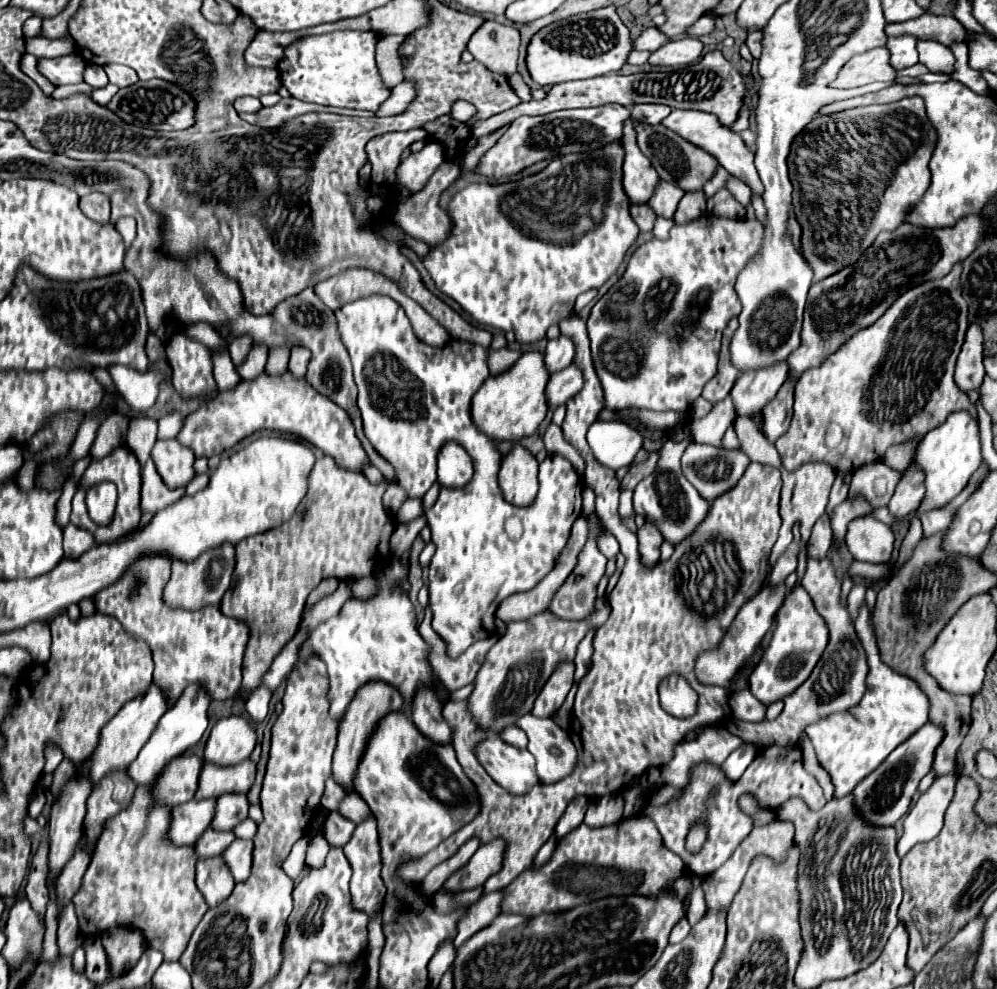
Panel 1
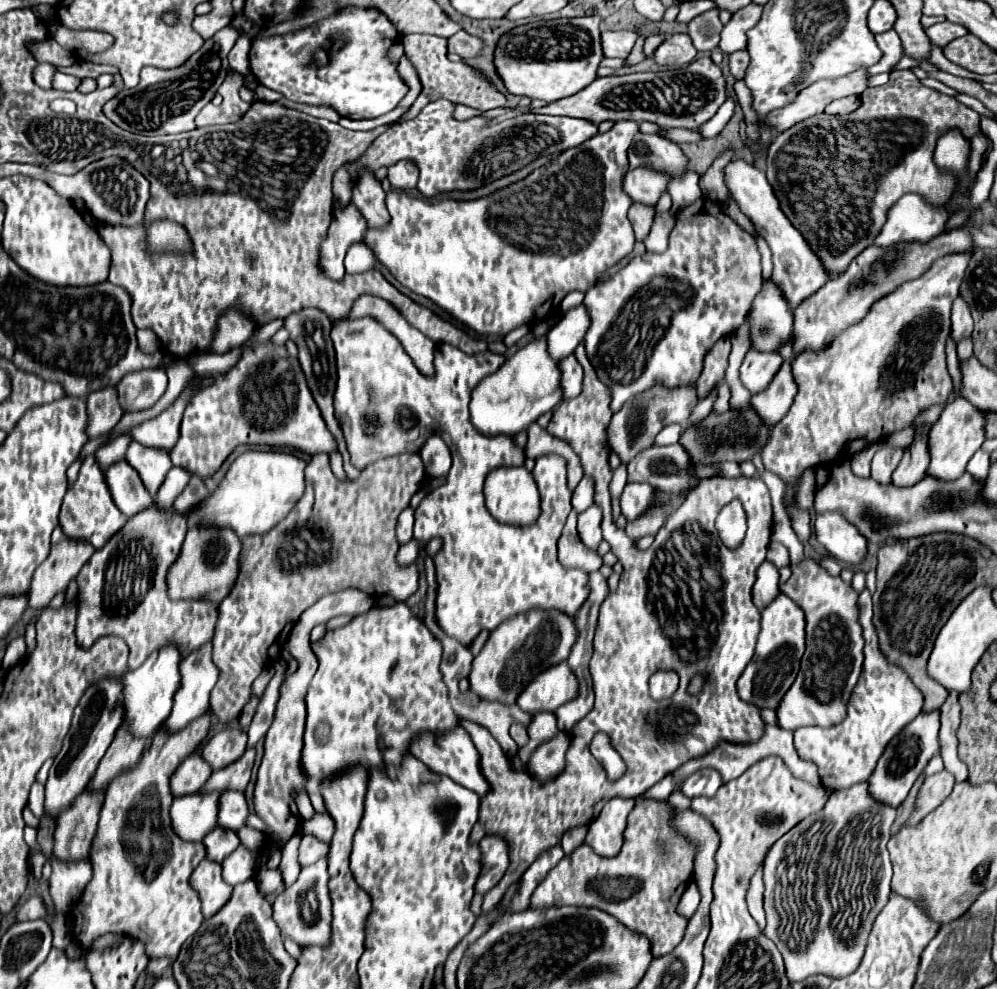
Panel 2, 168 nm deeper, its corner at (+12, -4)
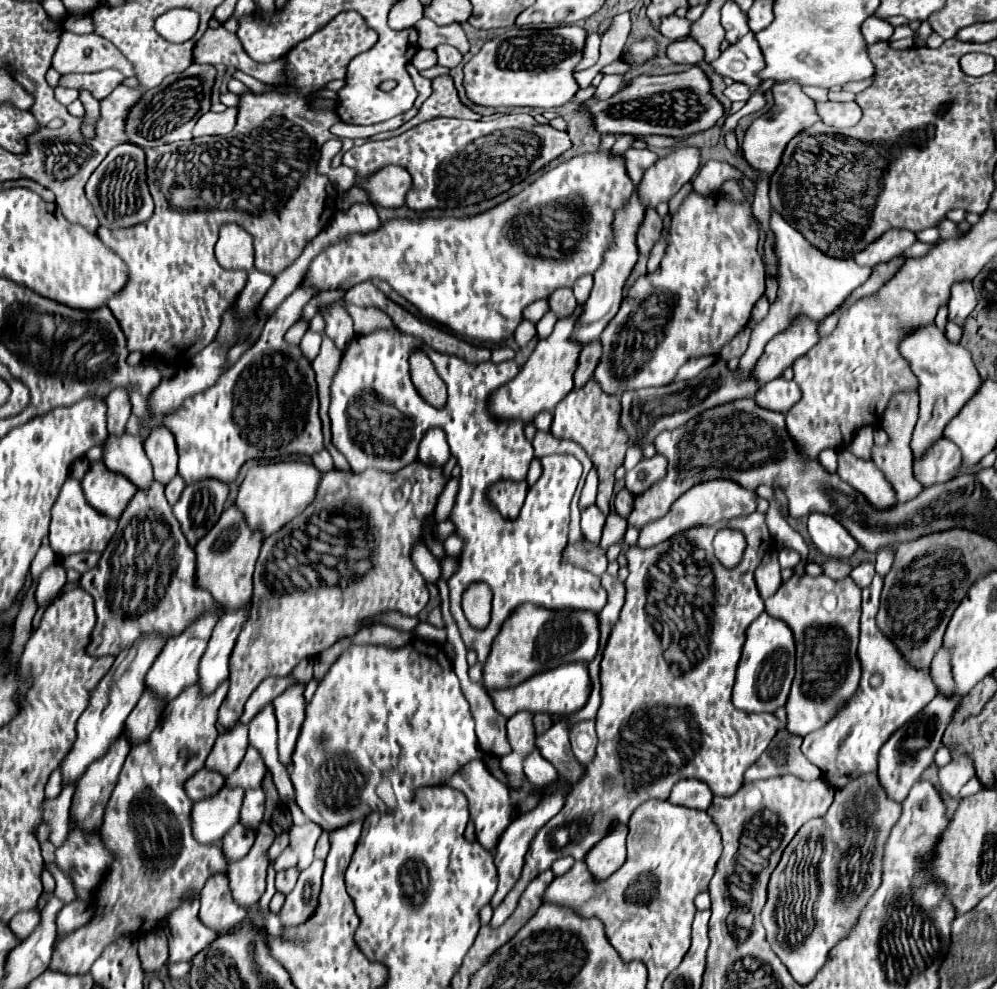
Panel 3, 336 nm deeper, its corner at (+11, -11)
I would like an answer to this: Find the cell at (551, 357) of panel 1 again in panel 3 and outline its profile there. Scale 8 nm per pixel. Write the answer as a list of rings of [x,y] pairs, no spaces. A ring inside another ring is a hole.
[[[637,191],[633,193],[629,205],[625,205],[625,209],[617,211],[615,217],[615,243],[609,249],[609,253],[605,253],[605,261],[601,265],[601,269],[597,269],[595,273],[595,285],[593,291],[589,295],[589,299],[583,303],[583,311],[575,321],[573,327],[573,341],[577,341],[579,345],[587,345],[589,341],[597,341],[601,331],[605,329],[605,323],[609,323],[613,319],[613,313],[617,313],[619,305],[621,305],[621,297],[623,297],[623,285],[637,261],[637,247],[635,247],[635,233],[641,225],[641,217],[645,213],[645,207],[641,205]]]

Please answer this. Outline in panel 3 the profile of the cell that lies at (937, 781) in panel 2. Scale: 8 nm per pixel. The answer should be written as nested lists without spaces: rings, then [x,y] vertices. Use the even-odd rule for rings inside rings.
[[[961,757],[961,759],[951,761],[951,763],[945,765],[943,769],[939,769],[939,787],[941,787],[941,791],[945,791],[947,795],[957,797],[959,791],[961,791],[961,787],[963,787],[971,777],[975,777],[973,763],[971,763],[971,759]]]

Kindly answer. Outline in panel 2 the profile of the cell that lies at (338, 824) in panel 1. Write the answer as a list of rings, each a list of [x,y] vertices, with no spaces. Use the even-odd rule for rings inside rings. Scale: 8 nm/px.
[[[304,836],[300,842],[300,854],[298,854],[298,862],[300,866],[310,866],[316,860],[324,858],[328,854],[328,844],[316,840],[314,836]]]

